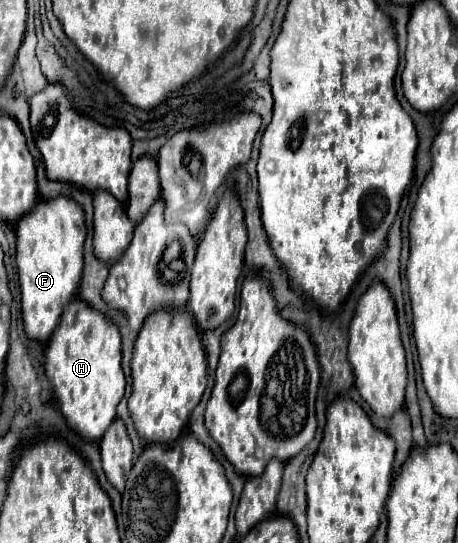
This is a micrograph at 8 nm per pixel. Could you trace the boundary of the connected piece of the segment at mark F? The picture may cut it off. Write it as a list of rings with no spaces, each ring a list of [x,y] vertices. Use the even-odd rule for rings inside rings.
[[[69,197],[39,201],[31,213],[17,221],[17,273],[21,287],[21,313],[25,331],[31,339],[47,341],[59,317],[79,289],[83,271],[83,243],[87,227],[83,207]]]

